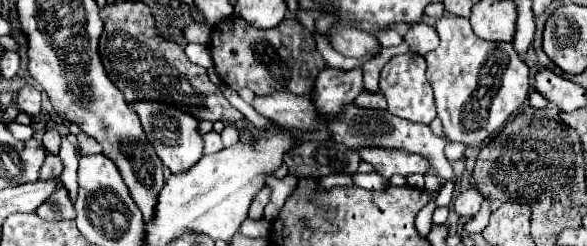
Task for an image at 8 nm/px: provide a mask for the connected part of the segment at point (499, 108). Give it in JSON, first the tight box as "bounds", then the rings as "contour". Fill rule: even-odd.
{"bounds":[428,16,530,146],"contour":[[[442,16],[436,20],[440,46],[428,52],[428,82],[434,90],[442,134],[450,142],[480,146],[482,140],[498,132],[508,118],[524,104],[530,90],[530,72],[510,42],[480,40],[466,18]]]}

